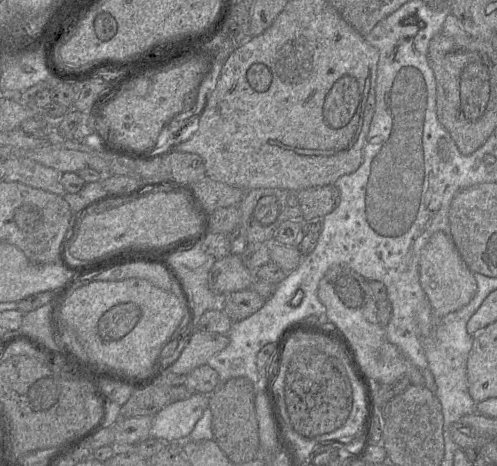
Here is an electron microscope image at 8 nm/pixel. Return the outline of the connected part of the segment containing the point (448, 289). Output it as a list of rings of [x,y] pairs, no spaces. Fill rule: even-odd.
[[[443,232],[432,234],[419,255],[420,284],[434,315],[444,317],[467,305],[474,297],[477,283],[473,273],[462,259],[449,235]]]

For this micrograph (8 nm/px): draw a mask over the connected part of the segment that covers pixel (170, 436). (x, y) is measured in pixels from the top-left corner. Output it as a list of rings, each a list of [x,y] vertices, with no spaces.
[[[195,393],[187,399],[170,403],[153,416],[150,437],[158,438],[166,443],[182,443],[186,441],[195,424],[208,408],[208,403],[209,395],[200,393]]]

